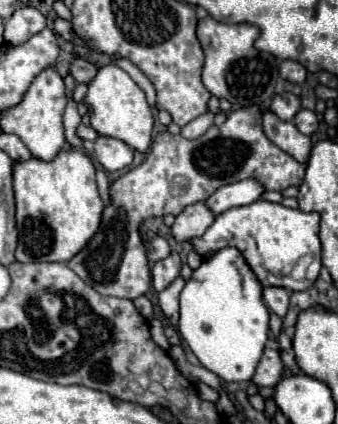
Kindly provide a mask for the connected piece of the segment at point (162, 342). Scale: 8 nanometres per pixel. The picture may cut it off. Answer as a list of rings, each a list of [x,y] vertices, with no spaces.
[[[153,318],[153,320],[149,320],[149,324],[151,324],[151,338],[153,338],[153,342],[157,344],[157,346],[161,346],[163,350],[167,350],[169,352],[169,342],[167,342],[167,338],[165,338],[165,334],[163,334],[163,324],[157,320],[157,318]]]

